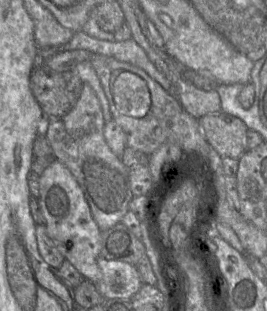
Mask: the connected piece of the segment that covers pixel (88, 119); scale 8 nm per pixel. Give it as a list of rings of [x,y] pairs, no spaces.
[[[83,83],[76,104],[59,119],[45,119],[40,133],[48,140],[55,159],[69,169],[80,185],[101,232],[121,222],[133,199],[129,169],[108,147],[104,126],[100,102],[93,89]]]

